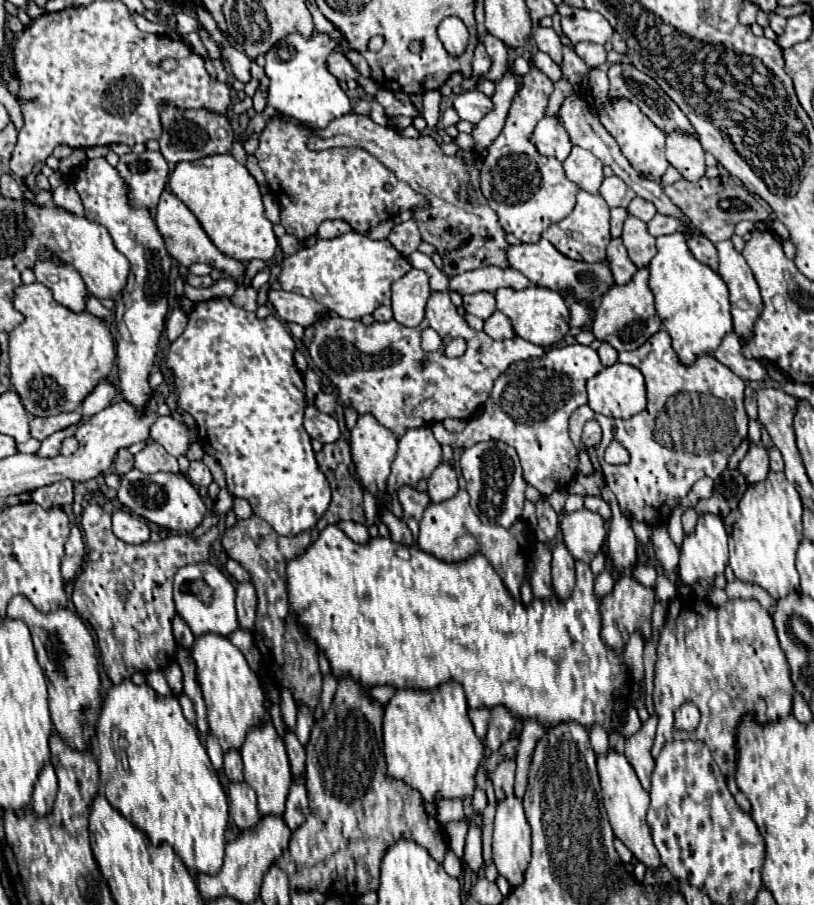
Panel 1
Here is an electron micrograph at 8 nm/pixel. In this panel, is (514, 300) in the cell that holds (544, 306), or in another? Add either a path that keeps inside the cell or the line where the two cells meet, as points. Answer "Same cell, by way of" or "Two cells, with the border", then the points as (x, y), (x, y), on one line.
Same cell, by way of (529, 307)

